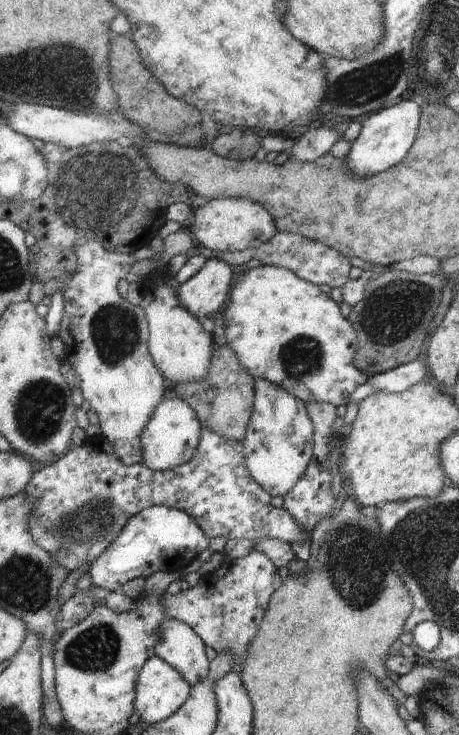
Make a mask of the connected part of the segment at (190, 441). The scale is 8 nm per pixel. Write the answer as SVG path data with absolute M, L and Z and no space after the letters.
M178 397L162 399L140 435L143 463L153 471L182 466L195 455L202 429L196 413L186 402Z

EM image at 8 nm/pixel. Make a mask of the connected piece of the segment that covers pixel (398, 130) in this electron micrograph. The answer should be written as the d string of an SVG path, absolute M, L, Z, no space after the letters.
M416 98L403 100L366 118L361 124L358 138L352 143L348 155L343 158L346 168L350 168L358 176L372 176L396 166L396 162L402 162L416 140L421 107L416 103Z

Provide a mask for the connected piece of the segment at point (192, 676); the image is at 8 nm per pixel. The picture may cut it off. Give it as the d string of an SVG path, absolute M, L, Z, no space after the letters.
M166 618L161 622L159 641L153 649L156 657L165 660L193 687L211 674L205 648L204 641L187 624Z

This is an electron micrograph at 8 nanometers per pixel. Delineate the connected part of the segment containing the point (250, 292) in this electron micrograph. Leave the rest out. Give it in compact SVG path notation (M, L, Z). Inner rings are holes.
M258 265L248 268L231 284L223 314L227 345L236 353L238 362L253 379L266 379L306 403L346 405L360 384L370 378L355 368L359 344L357 332L340 313L338 303L322 292L318 285L298 278L282 267Z

